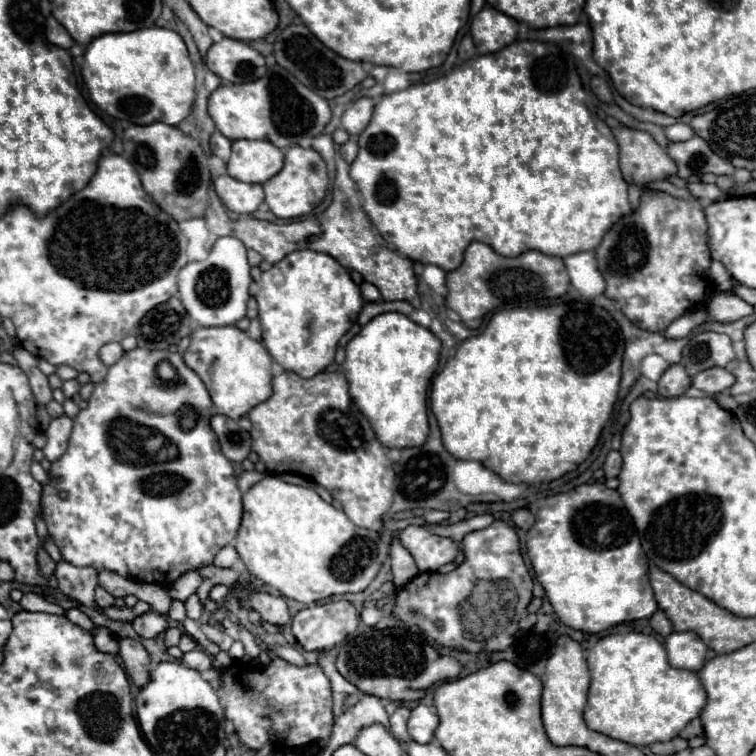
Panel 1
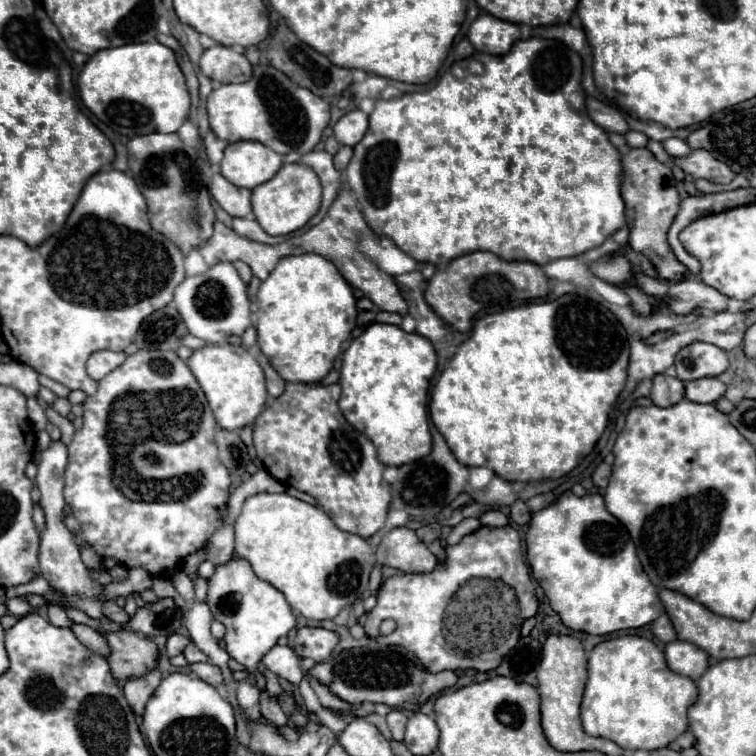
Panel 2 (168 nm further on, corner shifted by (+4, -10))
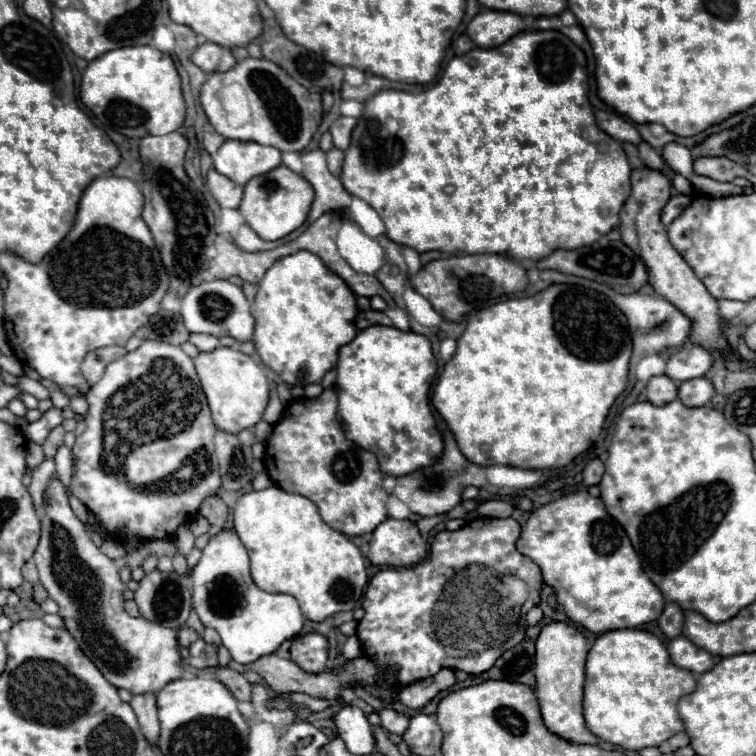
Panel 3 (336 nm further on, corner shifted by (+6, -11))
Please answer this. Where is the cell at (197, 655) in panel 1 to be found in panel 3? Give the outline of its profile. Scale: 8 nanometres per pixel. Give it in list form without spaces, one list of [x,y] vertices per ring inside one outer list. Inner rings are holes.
[[[218,666],[216,668],[216,676],[234,694],[236,700],[242,700],[242,702],[250,702],[252,700],[252,684],[240,672],[234,672],[230,668]]]

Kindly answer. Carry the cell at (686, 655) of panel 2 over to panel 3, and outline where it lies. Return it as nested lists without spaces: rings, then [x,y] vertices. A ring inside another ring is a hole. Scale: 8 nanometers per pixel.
[[[678,636],[678,638],[670,640],[668,652],[670,652],[670,658],[672,658],[672,662],[676,666],[680,666],[684,670],[690,670],[694,674],[708,672],[714,666],[712,654],[706,652],[706,650],[702,650],[702,648],[698,648],[696,644],[692,644],[684,636]]]

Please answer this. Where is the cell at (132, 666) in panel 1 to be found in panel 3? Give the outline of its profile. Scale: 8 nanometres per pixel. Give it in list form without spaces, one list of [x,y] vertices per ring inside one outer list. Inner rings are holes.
[[[142,694],[142,696],[134,696],[130,702],[140,730],[146,736],[146,740],[150,744],[156,744],[158,736],[160,736],[160,720],[156,714],[156,696],[154,694]]]

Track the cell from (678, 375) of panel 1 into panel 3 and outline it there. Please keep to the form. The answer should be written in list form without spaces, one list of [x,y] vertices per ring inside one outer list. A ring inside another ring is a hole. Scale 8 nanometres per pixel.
[[[654,376],[646,384],[646,392],[648,392],[648,402],[652,402],[654,406],[664,406],[676,400],[678,386],[668,376]]]

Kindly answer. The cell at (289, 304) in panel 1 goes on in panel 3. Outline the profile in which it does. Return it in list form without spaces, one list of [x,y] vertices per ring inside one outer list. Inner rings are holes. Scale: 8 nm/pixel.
[[[302,250],[274,262],[260,280],[252,304],[252,316],[256,320],[256,330],[252,340],[256,344],[262,362],[268,368],[272,368],[282,382],[302,388],[308,384],[320,384],[324,374],[330,368],[334,368],[340,346],[348,344],[356,336],[356,326],[354,326],[356,312],[358,306],[354,292],[344,284],[344,280],[340,280],[340,276],[336,276],[332,270],[328,270],[316,254]]]

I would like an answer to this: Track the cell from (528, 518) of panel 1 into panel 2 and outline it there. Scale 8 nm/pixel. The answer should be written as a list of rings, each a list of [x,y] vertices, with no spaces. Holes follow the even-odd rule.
[[[516,501],[510,509],[510,519],[516,523],[516,525],[528,525],[530,523],[530,511],[526,507],[524,501]]]

